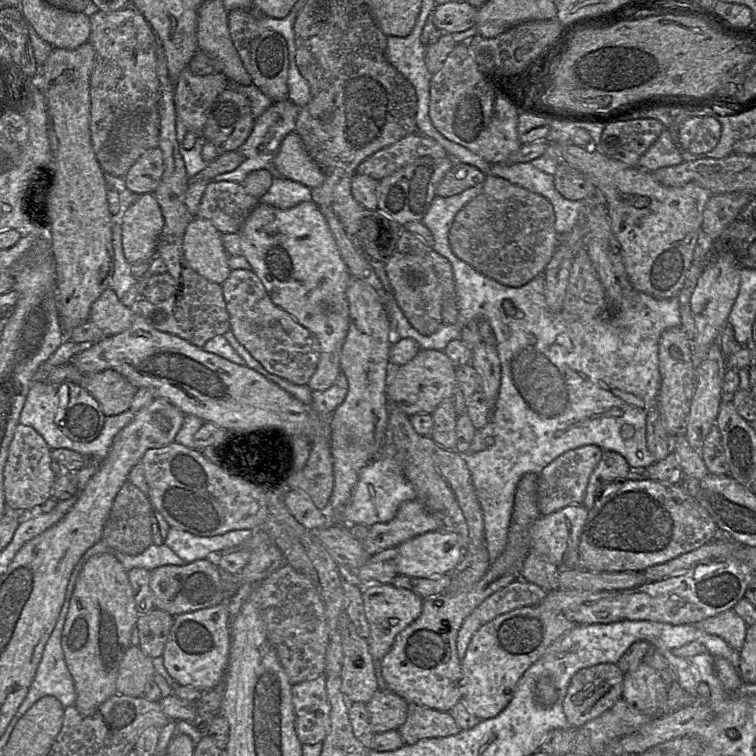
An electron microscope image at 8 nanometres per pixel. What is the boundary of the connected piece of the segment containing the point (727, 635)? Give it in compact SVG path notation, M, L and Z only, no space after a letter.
M733 610L705 618L695 625L710 635L720 637L737 651L743 646L747 625Z

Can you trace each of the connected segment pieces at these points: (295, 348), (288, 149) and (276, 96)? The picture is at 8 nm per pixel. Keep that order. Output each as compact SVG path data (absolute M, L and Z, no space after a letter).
M232 270L222 284L222 291L229 314L230 331L238 342L269 373L296 385L307 385L320 359L320 345L315 336L272 302L253 271Z
M296 131L284 138L273 159L273 164L282 177L310 189L321 186L325 180L323 172L309 156Z
M252 10L229 11L228 27L234 47L252 83L274 102L288 99L289 54L285 38L276 31L264 27Z

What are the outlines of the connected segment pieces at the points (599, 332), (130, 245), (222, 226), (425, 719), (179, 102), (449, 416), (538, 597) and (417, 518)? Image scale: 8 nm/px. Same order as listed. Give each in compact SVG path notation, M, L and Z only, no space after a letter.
M478 184L451 197L436 196L422 219L433 236L432 249L452 266L458 309L456 323L442 323L437 331L425 336L409 323L392 293L385 291L382 303L389 316L393 338L412 338L421 350L444 351L450 341L460 339L463 326L471 320L486 319L494 332L501 365L501 383L489 420L493 444L477 453L461 454L483 512L485 545L491 565L506 546L515 491L524 474L530 472L539 475L545 466L564 452L585 445L596 445L604 451L617 452L630 468L646 468L656 461L646 446L646 419L649 410L657 405L661 384L659 340L665 330L681 327L681 318L677 297L656 299L633 289L611 317L581 319L562 310L554 312L549 308L544 293L543 274L521 287L505 286L483 275L459 259L449 244L449 230L456 214L479 195L481 189L482 184Z
M143 194L118 217L122 227L122 246L132 264L151 262L156 256L164 218L154 194Z
M209 182L195 217L210 221L221 234L239 233L259 199L246 193L240 183Z
M408 704L406 721L398 731L405 745L414 745L423 739L456 735L461 729L448 712Z
M186 67L174 83L176 120L185 124L187 133L182 142L184 149L191 149L207 121L211 106L219 94L227 89L229 80L219 72L195 75Z
M452 399L445 400L432 413L433 427L430 438L440 447L455 451L457 413Z
M517 579L486 598L464 620L456 641L458 658L462 661L475 632L495 617L522 608L539 605L546 596L539 586Z
M418 500L403 503L389 522L369 527L364 548L370 556L427 532L437 531L438 524Z

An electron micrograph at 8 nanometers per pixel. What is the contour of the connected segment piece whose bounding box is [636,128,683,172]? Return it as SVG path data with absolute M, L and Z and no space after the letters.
M665 128L657 140L640 157L636 167L654 172L655 170L681 164L683 158L669 131Z

